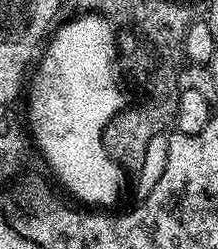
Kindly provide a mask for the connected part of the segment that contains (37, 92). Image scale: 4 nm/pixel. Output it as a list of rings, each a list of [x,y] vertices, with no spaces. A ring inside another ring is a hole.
[[[77,16],[70,18],[71,22],[66,22],[62,27],[59,25],[53,31],[52,37],[45,43],[44,53],[41,55],[40,61],[37,63],[38,71],[34,74],[34,83],[29,83],[28,94],[30,90],[30,126],[28,122],[28,130],[32,135],[32,142],[42,149],[42,154],[46,157],[48,165],[54,169],[54,174],[79,198],[82,202],[91,202],[94,208],[110,208],[114,201],[119,201],[118,195],[118,174],[114,174],[114,166],[110,166],[105,158],[102,158],[102,150],[98,150],[98,130],[102,130],[102,122],[106,122],[106,118],[110,118],[110,110],[114,110],[114,106],[118,106],[118,93],[123,90],[120,85],[120,70],[113,66],[111,57],[111,38],[110,31],[106,25],[99,21],[81,21]]]

